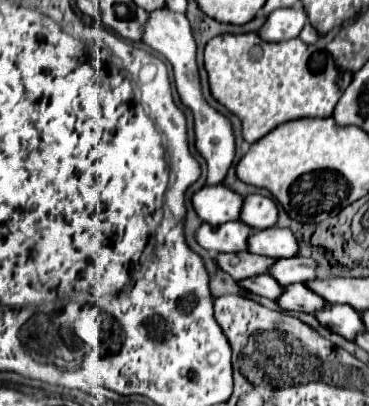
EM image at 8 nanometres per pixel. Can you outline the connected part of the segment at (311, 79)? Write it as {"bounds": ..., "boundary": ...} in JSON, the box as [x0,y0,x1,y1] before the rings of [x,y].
{"bounds":[205,34,353,144],"boundary":[[[257,34],[215,36],[205,46],[205,68],[209,74],[211,94],[241,118],[243,136],[249,144],[261,140],[267,132],[275,130],[283,122],[307,116],[313,118],[331,116],[339,102],[339,92],[345,92],[345,88],[353,80],[353,72],[339,72],[333,56],[325,48],[309,46],[301,38],[293,38],[289,42],[265,42]]]}

